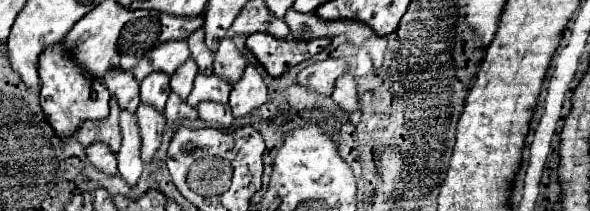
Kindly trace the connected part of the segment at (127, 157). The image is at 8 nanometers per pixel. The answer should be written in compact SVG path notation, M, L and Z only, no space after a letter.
M120 112L120 130L122 146L118 152L118 172L128 182L128 186L136 186L144 170L140 160L140 132L136 126L136 116L130 112Z

